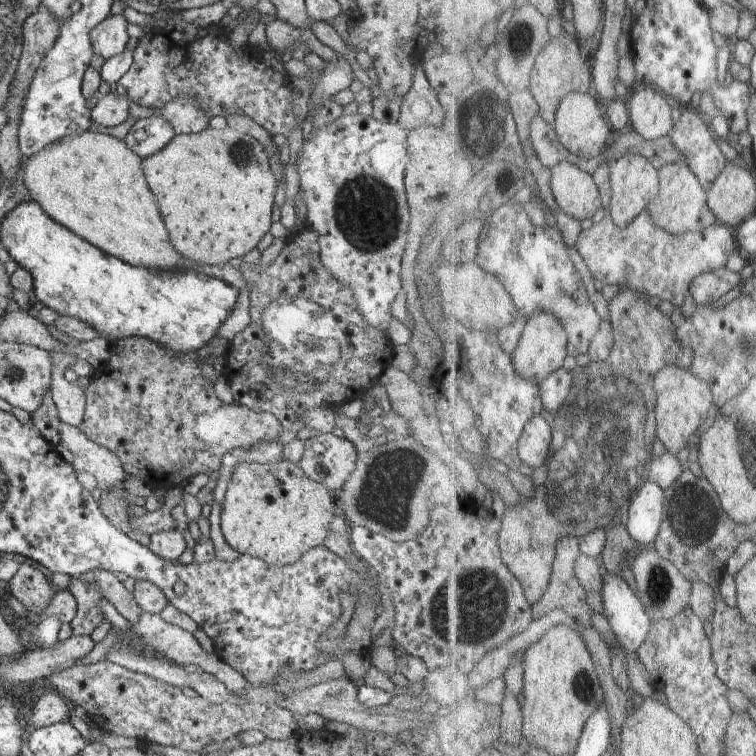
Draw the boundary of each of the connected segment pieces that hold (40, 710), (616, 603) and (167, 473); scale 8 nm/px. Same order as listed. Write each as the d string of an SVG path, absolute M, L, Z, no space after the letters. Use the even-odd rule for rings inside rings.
M44 693L34 704L26 726L34 730L69 720L71 710L70 703L62 694Z
M607 567L602 594L605 614L628 652L640 650L649 639L656 619L645 605L645 600L630 586L630 582Z
M126 337L125 339L118 339L110 346L110 358L101 364L95 371L94 377L83 383L85 395L87 398L85 413L82 424L79 424L79 429L96 444L105 446L112 452L118 455L118 459L122 463L122 467L126 471L127 477L130 475L136 476L137 479L142 480L153 490L168 490L173 487L181 486L183 492L192 493L196 495L198 490L196 486L192 486L192 480L196 478L196 474L200 472L207 475L216 475L220 472L222 466L222 456L225 452L234 451L235 449L252 449L255 444L260 442L272 442L281 440L283 436L282 425L272 413L262 411L257 413L251 408L244 407L238 403L224 404L220 398L214 393L214 383L206 380L202 373L202 366L199 366L194 359L198 358L197 351L190 351L188 354L177 353L168 347L163 347L146 337Z

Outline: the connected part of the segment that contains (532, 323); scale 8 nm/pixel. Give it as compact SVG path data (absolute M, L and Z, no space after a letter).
M542 313L529 320L525 335L514 353L517 371L528 380L543 385L557 370L566 364L571 343L570 333L562 321L551 313Z

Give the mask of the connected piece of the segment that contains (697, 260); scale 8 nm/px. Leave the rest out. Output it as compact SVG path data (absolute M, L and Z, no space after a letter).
M648 208L626 228L622 228L614 220L613 214L608 211L599 223L582 233L577 248L584 256L591 272L604 284L634 289L642 295L659 296L661 299L669 300L680 307L690 296L694 281L700 275L724 268L730 262L732 254L739 250L740 242L739 237L736 238L736 232L734 232L732 225L721 221L701 231L690 231L683 235L674 234L659 227Z

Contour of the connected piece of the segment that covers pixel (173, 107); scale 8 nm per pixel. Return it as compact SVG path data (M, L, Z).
M174 99L165 104L161 115L172 125L175 134L197 133L209 126L210 117L197 106L195 99Z

